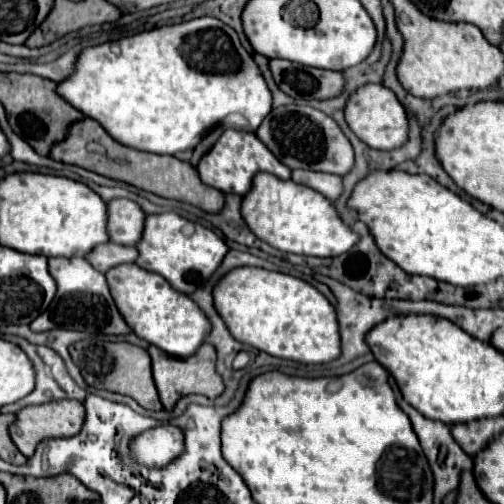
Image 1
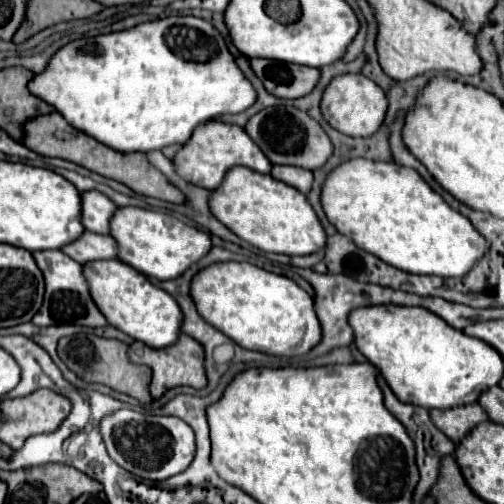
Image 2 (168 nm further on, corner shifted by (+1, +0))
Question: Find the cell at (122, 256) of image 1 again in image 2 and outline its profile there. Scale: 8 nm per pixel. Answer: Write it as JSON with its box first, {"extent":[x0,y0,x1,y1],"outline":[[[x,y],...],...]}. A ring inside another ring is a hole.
{"extent":[62,231,116,265],"outline":[[[84,231],[82,239],[74,239],[74,243],[70,243],[70,247],[62,247],[62,251],[84,265],[98,259],[116,259],[116,241],[110,235]]]}

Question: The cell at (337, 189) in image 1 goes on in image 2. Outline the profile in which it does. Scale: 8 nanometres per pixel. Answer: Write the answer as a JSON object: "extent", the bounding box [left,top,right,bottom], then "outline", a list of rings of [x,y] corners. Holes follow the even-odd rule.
{"extent":[270,165,312,193],"outline":[[[272,165],[270,175],[278,181],[284,181],[290,187],[296,187],[302,193],[308,193],[312,187],[312,171],[302,171],[302,167],[278,167]]]}

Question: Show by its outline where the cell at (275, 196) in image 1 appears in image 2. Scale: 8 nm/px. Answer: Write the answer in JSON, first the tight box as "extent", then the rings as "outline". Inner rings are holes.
{"extent":[210,167,326,257],"outline":[[[232,167],[226,171],[222,187],[210,191],[210,211],[234,235],[268,253],[290,257],[310,255],[326,245],[326,233],[306,197],[298,189],[276,181],[272,175],[262,175],[248,167]]]}

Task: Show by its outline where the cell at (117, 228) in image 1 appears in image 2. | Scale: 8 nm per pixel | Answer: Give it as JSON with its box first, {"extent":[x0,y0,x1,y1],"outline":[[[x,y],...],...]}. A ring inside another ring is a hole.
{"extent":[82,191,116,235],"outline":[[[84,191],[82,197],[82,225],[88,231],[108,235],[110,215],[116,211],[116,205],[100,191]]]}

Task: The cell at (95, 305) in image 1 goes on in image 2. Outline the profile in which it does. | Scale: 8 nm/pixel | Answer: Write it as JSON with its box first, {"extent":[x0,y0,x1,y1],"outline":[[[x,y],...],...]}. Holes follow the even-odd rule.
{"extent":[32,251,106,327],"outline":[[[34,251],[32,255],[34,255],[34,259],[44,275],[44,283],[46,283],[44,303],[32,319],[34,325],[40,325],[40,327],[66,325],[66,323],[84,325],[84,327],[104,327],[106,325],[104,315],[98,311],[96,303],[90,297],[80,263],[76,263],[74,259],[70,259],[62,251]]]}

